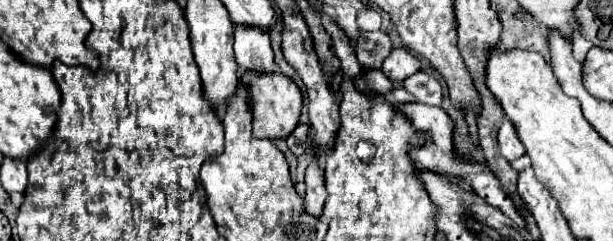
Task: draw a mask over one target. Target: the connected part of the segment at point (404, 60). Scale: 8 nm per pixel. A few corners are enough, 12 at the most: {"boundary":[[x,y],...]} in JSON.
{"boundary":[[393,47],[381,71],[403,81],[421,71],[421,61],[405,47]]}

